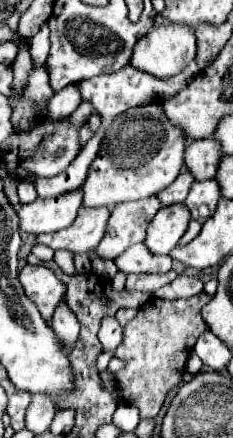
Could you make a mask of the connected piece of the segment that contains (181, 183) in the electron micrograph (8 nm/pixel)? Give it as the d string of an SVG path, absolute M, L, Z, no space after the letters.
M183 170L183 174L179 174L179 178L171 186L167 186L167 190L161 190L157 194L161 198L161 204L171 206L171 204L177 204L177 202L185 202L193 182L195 182L195 178L191 178L191 174L187 174Z

